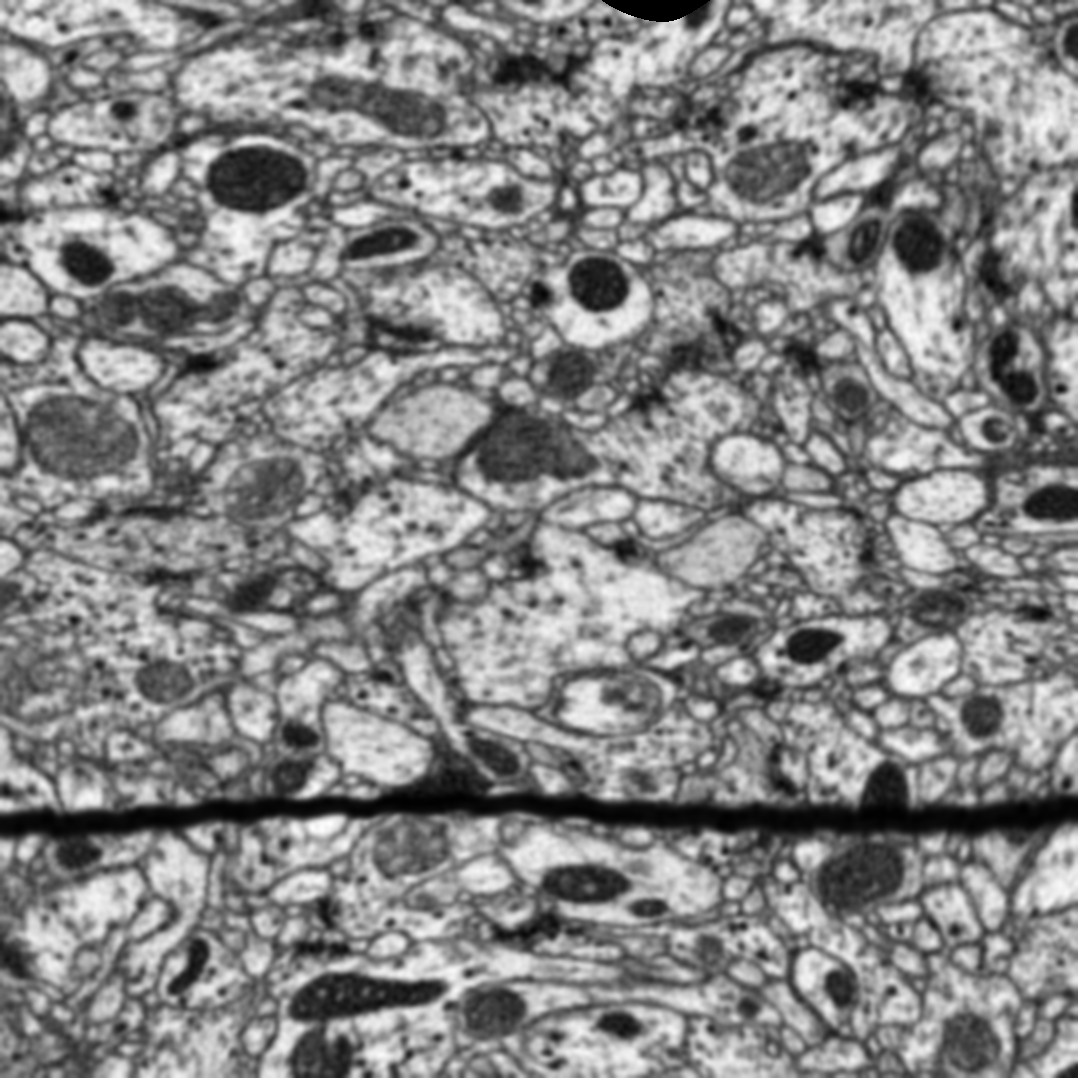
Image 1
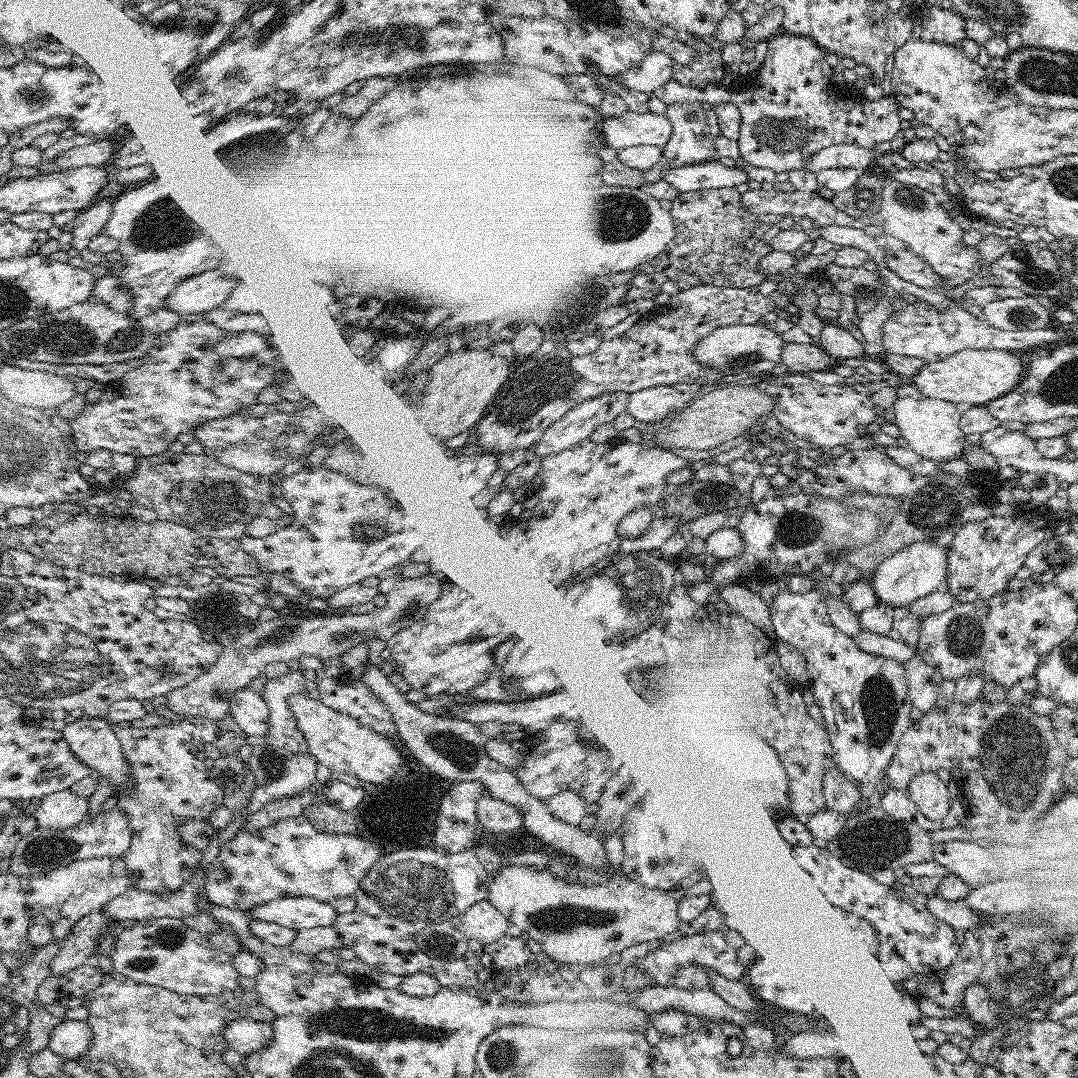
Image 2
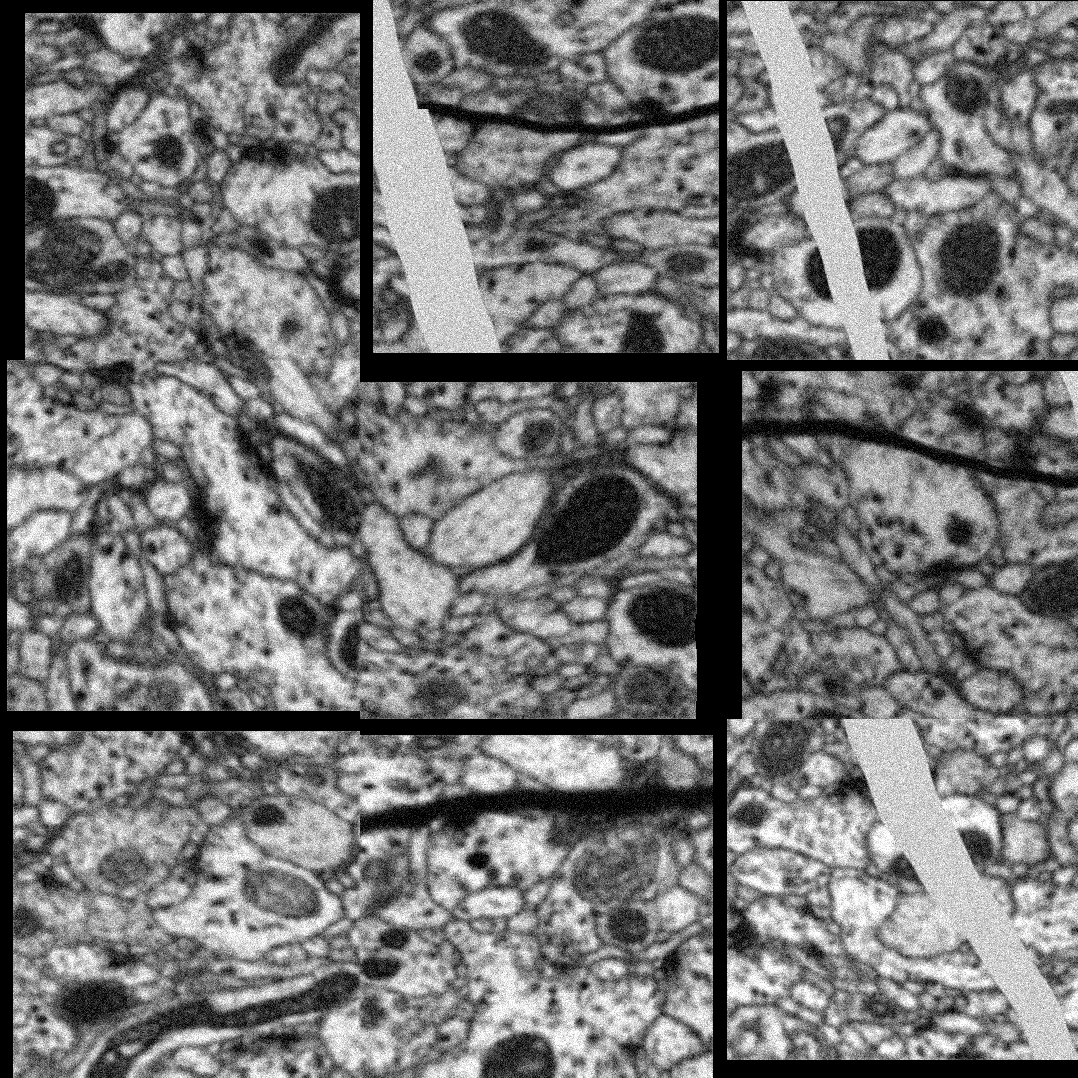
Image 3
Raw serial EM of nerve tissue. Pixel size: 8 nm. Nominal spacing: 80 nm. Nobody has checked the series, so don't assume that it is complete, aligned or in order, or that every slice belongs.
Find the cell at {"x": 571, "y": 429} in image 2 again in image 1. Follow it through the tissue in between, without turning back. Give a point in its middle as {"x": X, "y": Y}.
{"x": 595, "y": 505}

